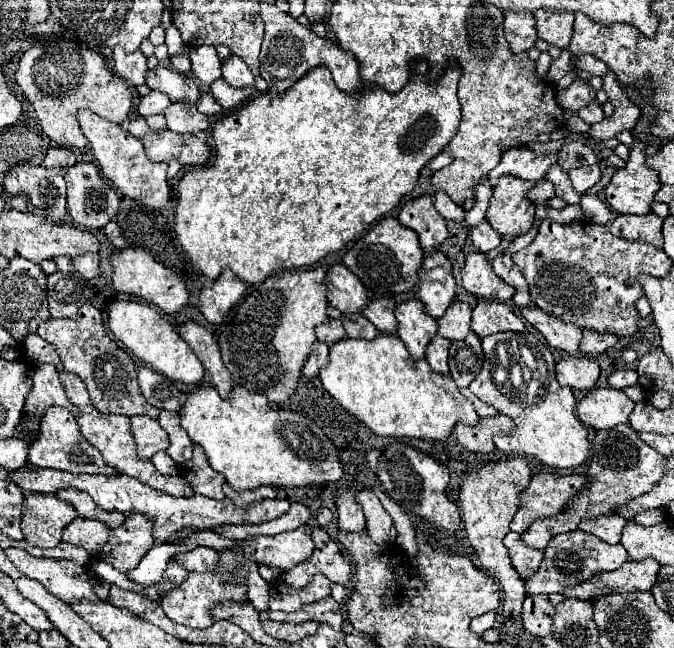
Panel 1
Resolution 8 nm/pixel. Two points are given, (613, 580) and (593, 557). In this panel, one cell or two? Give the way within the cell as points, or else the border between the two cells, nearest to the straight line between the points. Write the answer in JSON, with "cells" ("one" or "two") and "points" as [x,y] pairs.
{"cells":"two","points":[[562,594],[564,589],[582,584],[590,579],[590,577],[596,576],[596,573],[619,569],[630,559]]}

